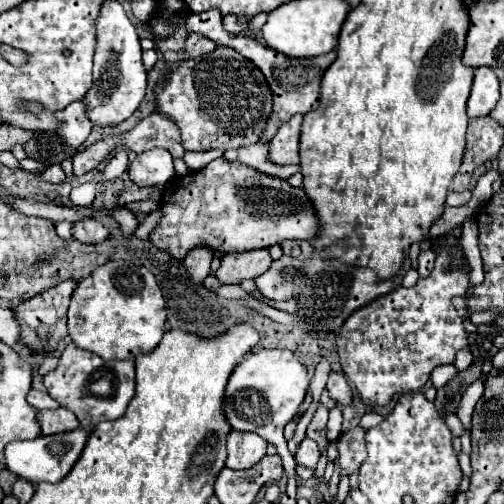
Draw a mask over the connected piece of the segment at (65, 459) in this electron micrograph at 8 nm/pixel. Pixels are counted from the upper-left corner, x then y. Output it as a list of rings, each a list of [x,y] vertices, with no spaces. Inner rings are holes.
[[[78,428],[78,430],[70,430],[64,434],[54,434],[54,436],[38,436],[34,440],[24,440],[24,442],[12,442],[6,446],[6,468],[16,474],[18,478],[24,478],[28,482],[60,482],[68,470],[72,470],[72,466],[76,464],[76,460],[80,458],[88,436],[90,436],[90,428]]]

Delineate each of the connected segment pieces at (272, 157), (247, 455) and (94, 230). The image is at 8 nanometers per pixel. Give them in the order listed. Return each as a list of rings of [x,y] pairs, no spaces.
[[[302,114],[292,116],[284,126],[280,126],[278,134],[272,138],[268,148],[268,160],[286,166],[286,164],[298,164],[298,138],[300,138],[300,126],[302,126]]]
[[[232,430],[226,438],[226,468],[246,470],[258,464],[266,454],[266,444],[268,442],[264,442],[258,434],[240,434]]]
[[[84,218],[84,220],[72,224],[72,236],[78,242],[92,244],[92,242],[102,242],[104,238],[108,238],[108,230],[102,226],[102,222],[98,222],[94,218]]]

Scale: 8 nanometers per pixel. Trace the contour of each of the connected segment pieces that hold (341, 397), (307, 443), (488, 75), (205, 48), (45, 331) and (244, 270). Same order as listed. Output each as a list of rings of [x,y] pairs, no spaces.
[[[332,372],[330,378],[328,378],[328,396],[336,402],[336,404],[352,404],[352,392],[350,392],[350,386],[348,386],[348,380],[344,378],[344,374],[336,374]]]
[[[304,438],[302,444],[298,446],[298,452],[296,452],[294,458],[296,458],[298,464],[308,466],[308,468],[314,470],[314,468],[316,468],[316,462],[318,462],[318,458],[320,458],[320,452],[318,452],[316,442],[310,440],[310,438]]]
[[[476,68],[468,98],[468,116],[488,116],[498,102],[498,78],[492,68]]]
[[[190,34],[188,40],[186,40],[186,56],[190,56],[190,58],[208,54],[214,48],[216,48],[216,44],[212,40],[208,40],[206,36],[202,36],[202,34]]]
[[[74,280],[60,282],[58,286],[48,288],[48,290],[40,292],[40,294],[36,294],[34,298],[20,302],[12,310],[14,312],[14,318],[20,324],[18,344],[30,348],[32,352],[52,352],[52,350],[56,350],[58,348],[58,342],[62,338],[66,338],[66,334],[68,334],[68,330],[66,330],[66,310],[68,310],[70,296],[72,296],[74,288],[76,288],[76,282]]]
[[[250,250],[240,254],[224,256],[220,268],[216,270],[216,278],[220,284],[240,284],[242,280],[254,280],[268,270],[272,264],[270,252],[264,250]]]

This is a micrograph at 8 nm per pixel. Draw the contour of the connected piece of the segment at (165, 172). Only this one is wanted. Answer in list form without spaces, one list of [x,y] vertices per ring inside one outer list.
[[[152,148],[138,154],[128,168],[130,180],[138,186],[154,186],[166,184],[174,178],[174,164],[172,156],[164,148]]]

